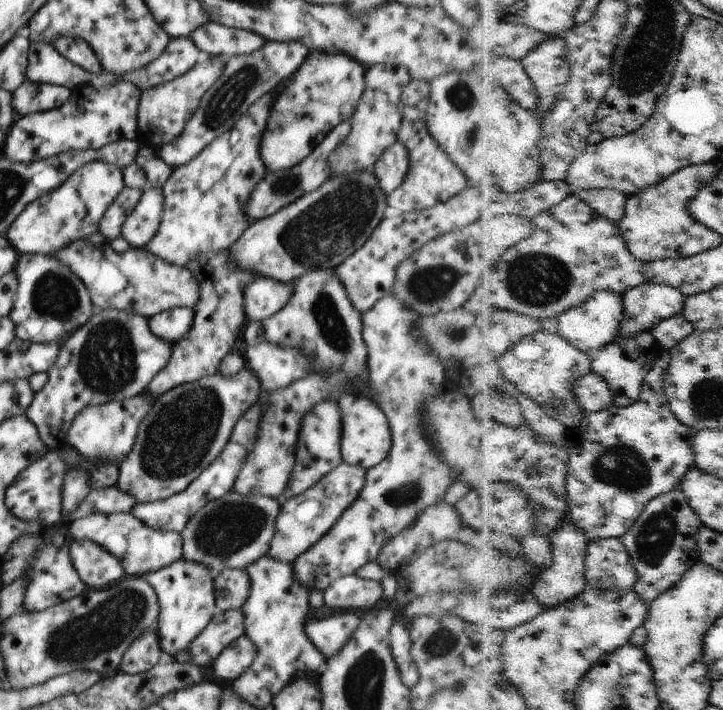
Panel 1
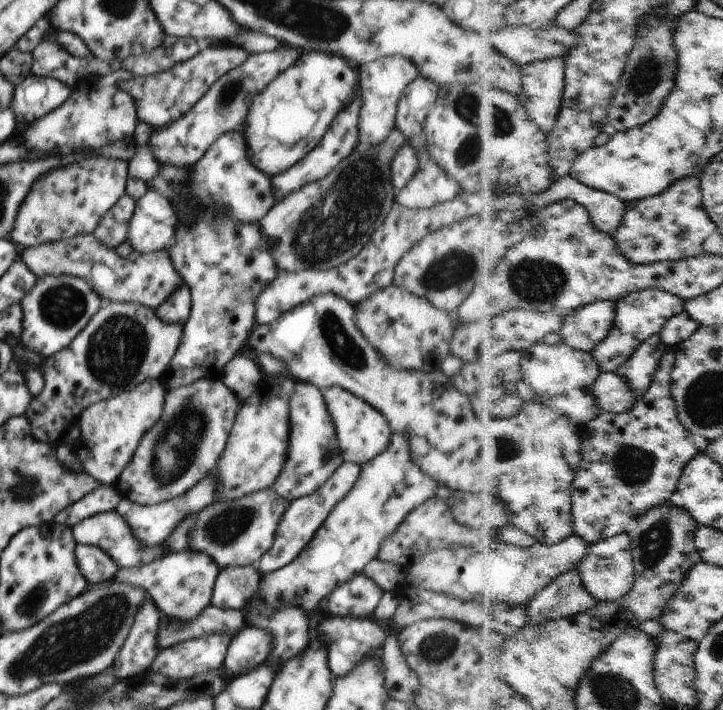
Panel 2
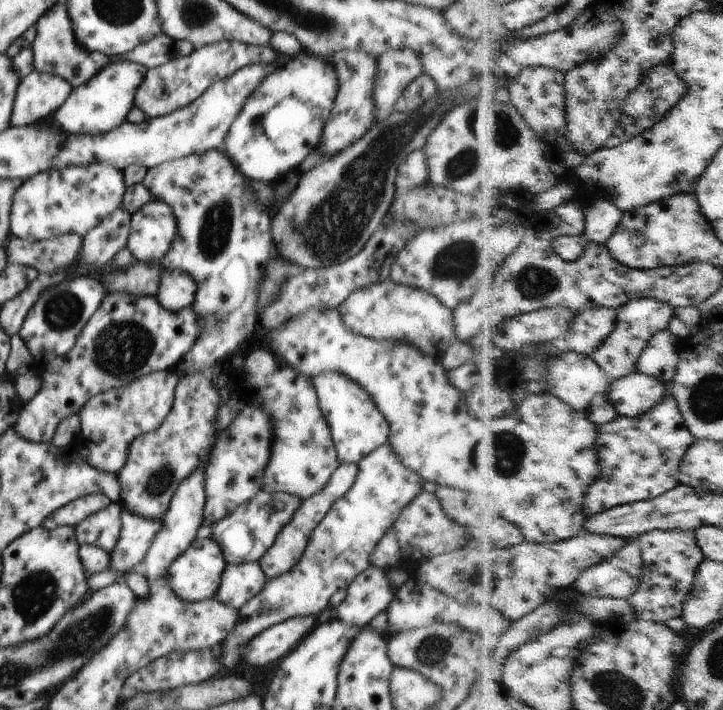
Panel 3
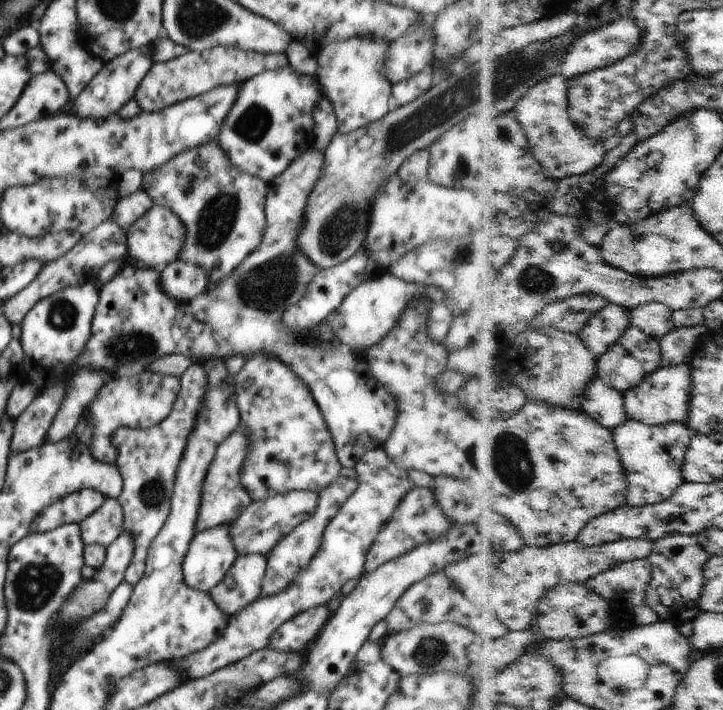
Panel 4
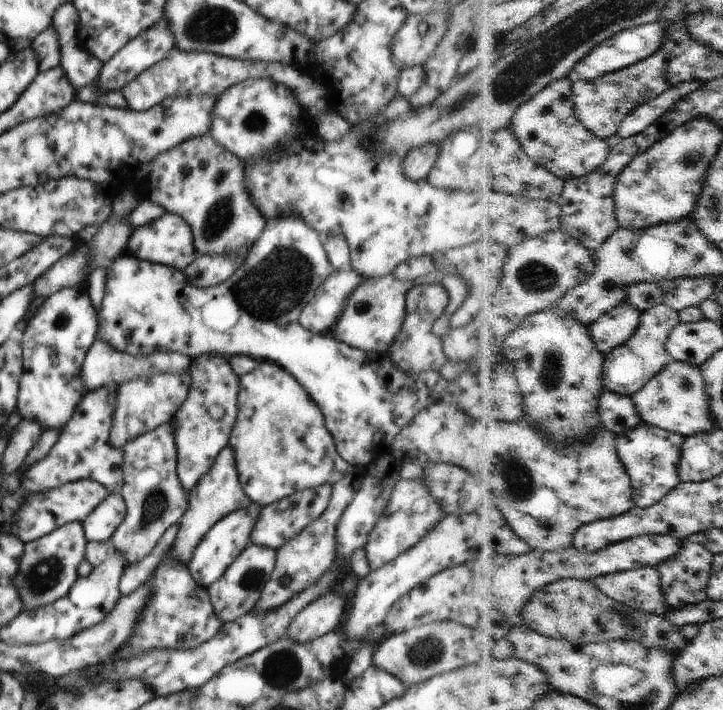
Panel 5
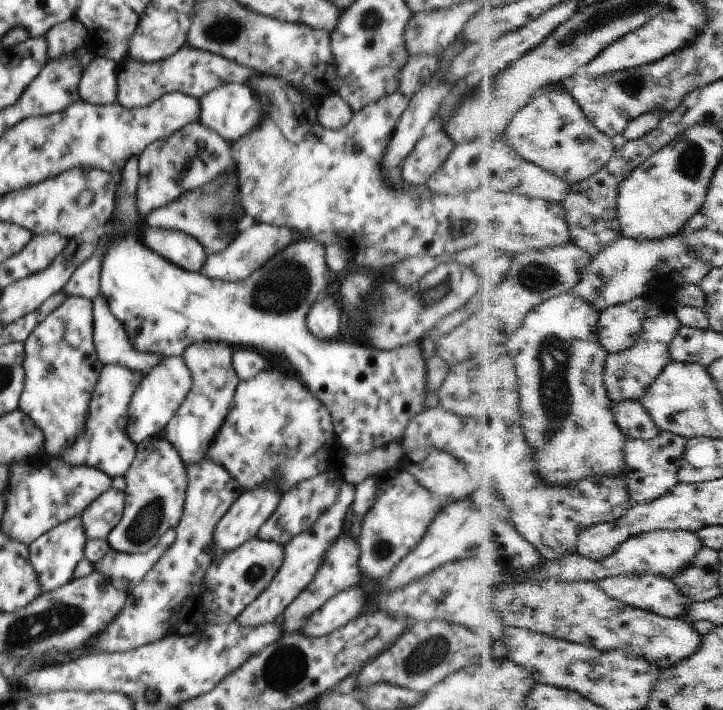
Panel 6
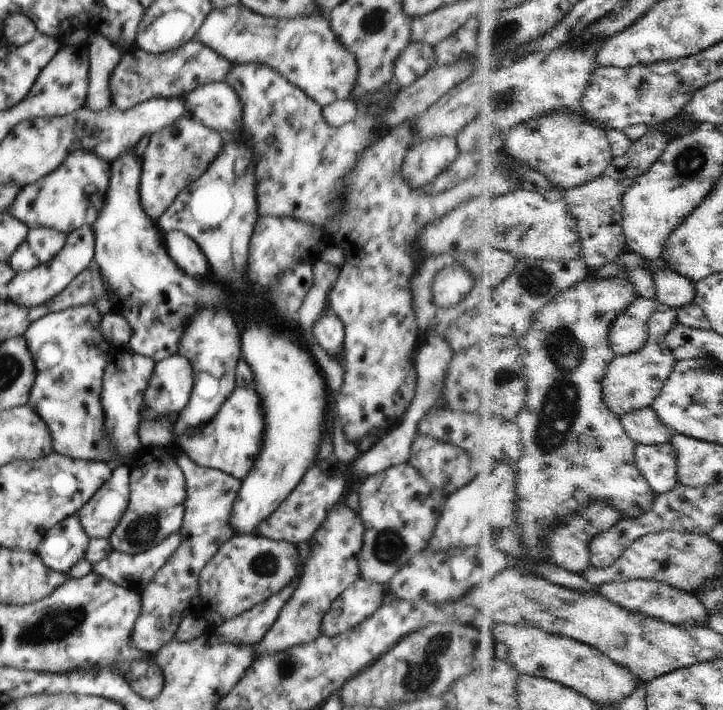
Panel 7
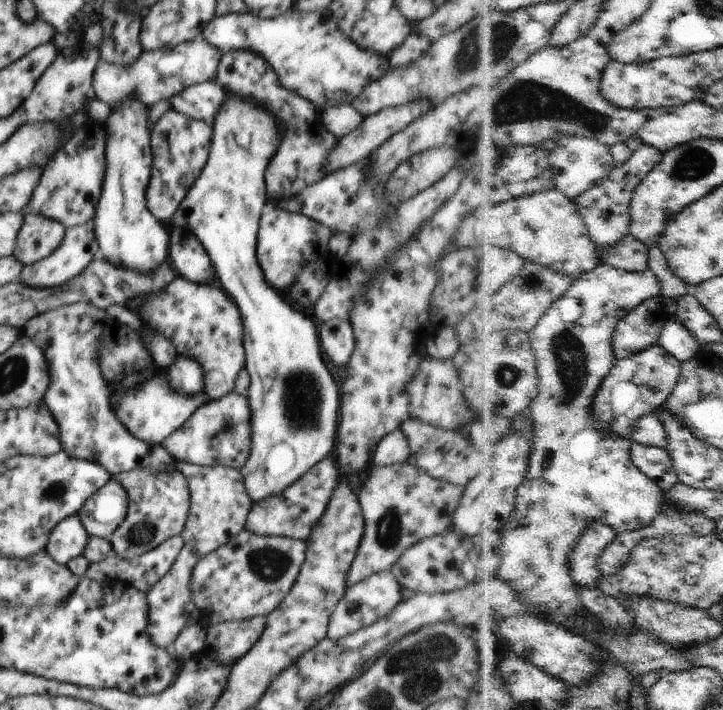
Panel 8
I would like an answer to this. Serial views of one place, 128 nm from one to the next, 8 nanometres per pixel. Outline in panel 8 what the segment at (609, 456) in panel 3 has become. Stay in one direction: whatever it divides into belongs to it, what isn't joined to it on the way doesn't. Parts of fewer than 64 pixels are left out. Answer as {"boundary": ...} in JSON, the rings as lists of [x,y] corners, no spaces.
{"boundary":[[[633,441],[632,454],[634,462],[665,492],[673,489],[681,481],[676,470],[675,458],[672,458],[668,449]]]}

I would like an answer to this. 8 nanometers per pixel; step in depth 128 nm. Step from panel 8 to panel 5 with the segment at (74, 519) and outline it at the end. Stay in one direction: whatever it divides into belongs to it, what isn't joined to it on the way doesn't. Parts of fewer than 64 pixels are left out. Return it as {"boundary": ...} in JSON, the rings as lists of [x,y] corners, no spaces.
{"boundary":[[[70,522],[42,536],[39,540],[24,543],[24,554],[19,561],[18,574],[14,576],[14,586],[20,594],[21,612],[30,612],[64,598],[78,580],[78,568],[85,560],[85,538],[82,523]]]}

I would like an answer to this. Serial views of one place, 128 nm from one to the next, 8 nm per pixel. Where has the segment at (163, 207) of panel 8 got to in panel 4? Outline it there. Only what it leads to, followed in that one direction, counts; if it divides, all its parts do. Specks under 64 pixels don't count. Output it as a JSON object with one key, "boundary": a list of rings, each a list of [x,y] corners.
{"boundary":[[[208,142],[208,144],[196,146],[196,148],[184,150],[184,152],[176,154],[174,158],[170,158],[169,162],[144,173],[141,191],[146,192],[154,204],[167,207],[179,217],[179,222],[182,222],[186,228],[186,242],[180,250],[178,261],[204,266],[210,276],[209,286],[212,286],[212,282],[216,282],[216,286],[218,286],[222,278],[228,278],[230,272],[234,274],[240,264],[262,242],[262,232],[266,230],[264,204],[268,188],[260,178],[250,177],[233,166],[217,142]]]}

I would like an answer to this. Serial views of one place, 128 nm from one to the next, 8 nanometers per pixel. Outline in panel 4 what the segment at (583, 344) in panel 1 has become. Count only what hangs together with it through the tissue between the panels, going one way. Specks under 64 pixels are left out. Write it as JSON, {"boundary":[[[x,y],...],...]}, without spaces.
{"boundary":[[[611,304],[588,322],[580,338],[590,350],[594,350],[602,357],[622,340],[622,336],[628,332],[630,326],[632,326],[632,311],[626,306]]]}

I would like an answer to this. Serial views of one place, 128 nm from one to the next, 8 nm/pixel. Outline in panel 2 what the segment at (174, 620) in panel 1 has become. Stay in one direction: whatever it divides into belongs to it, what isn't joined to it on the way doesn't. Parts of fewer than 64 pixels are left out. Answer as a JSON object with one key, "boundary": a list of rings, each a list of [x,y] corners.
{"boundary":[[[188,548],[187,550],[171,555],[164,555],[148,564],[130,568],[119,567],[113,580],[119,583],[129,584],[134,588],[144,589],[153,599],[158,610],[162,612],[162,616],[174,617],[177,621],[191,621],[193,618],[199,617],[202,610],[211,604],[213,588],[219,572],[219,566],[208,553]]]}

